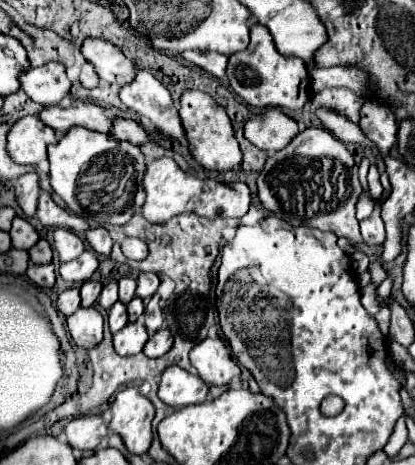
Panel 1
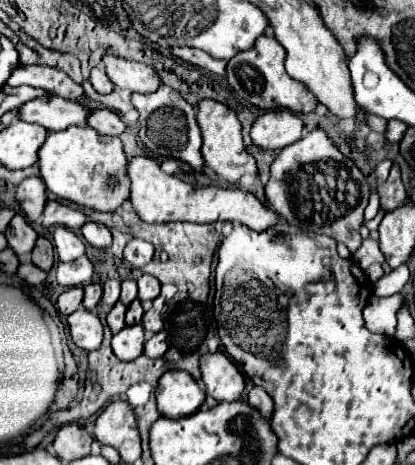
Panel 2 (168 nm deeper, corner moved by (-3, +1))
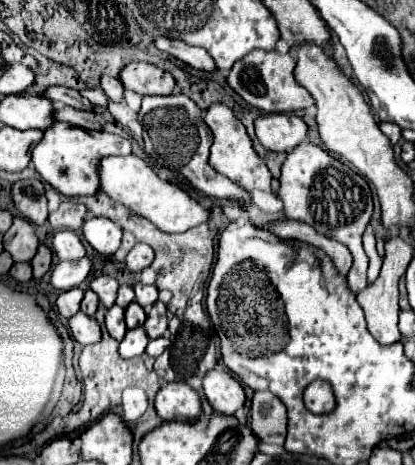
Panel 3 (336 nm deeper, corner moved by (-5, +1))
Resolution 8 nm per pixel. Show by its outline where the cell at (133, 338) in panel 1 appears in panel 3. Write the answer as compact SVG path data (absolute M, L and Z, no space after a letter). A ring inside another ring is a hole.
M136 327L136 329L130 329L126 331L126 337L120 341L120 357L122 359L132 359L132 357L140 357L144 355L144 349L148 345L148 335L142 327Z

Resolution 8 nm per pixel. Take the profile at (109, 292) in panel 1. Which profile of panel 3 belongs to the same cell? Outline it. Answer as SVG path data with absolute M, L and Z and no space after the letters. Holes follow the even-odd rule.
M100 275L90 283L90 289L100 297L100 303L110 309L116 303L116 295L118 295L118 281L108 277L108 275Z

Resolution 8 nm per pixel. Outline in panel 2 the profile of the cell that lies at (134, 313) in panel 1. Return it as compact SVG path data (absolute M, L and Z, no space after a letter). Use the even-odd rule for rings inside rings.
M132 301L130 305L128 305L128 311L126 311L126 325L136 325L136 323L140 323L142 321L142 305L140 305L140 301Z

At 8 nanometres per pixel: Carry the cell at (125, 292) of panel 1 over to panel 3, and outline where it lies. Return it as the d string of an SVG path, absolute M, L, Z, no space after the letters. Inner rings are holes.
M120 285L116 303L118 303L120 307L128 307L128 303L132 303L132 301L134 301L134 289L132 289L130 285Z

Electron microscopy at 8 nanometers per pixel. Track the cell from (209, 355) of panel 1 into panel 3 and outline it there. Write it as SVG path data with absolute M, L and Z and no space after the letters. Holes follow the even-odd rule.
M212 369L204 377L204 393L214 411L224 415L232 415L246 401L240 381L226 369Z

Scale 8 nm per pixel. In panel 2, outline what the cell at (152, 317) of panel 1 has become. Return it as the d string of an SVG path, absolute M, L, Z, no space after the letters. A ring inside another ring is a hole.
M162 295L156 297L154 303L152 303L152 307L150 307L150 309L144 313L144 317L142 317L142 327L146 329L146 335L148 335L148 337L164 329L164 321L162 321L162 315L160 315L164 303L166 303L166 301L164 301Z

